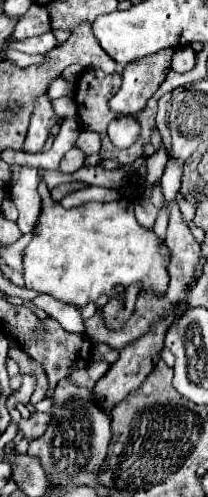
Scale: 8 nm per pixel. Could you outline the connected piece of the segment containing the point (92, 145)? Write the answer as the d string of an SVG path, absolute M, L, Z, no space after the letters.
M82 130L76 140L76 148L80 148L86 154L98 154L100 152L100 136L96 132Z

